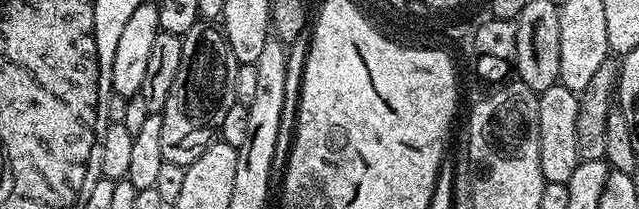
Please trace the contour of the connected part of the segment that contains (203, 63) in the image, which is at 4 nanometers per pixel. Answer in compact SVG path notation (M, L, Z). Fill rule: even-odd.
M212 25L187 26L188 34L182 37L182 64L178 66L178 76L174 79L174 87L170 87L170 95L166 95L166 107L160 114L162 119L162 155L170 163L178 163L187 167L206 151L206 147L217 140L222 119L226 119L226 111L237 104L236 71L238 63L234 59L234 51L230 51L223 32Z

